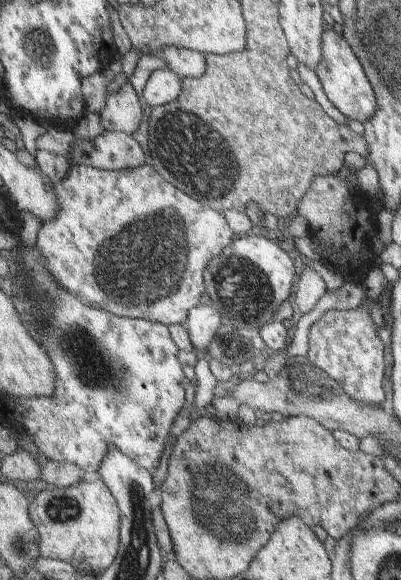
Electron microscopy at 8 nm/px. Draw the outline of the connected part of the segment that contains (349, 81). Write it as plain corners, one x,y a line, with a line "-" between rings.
332,29
321,32
319,63
315,66
315,74
328,102
343,114
345,118
352,118
364,124
377,112
374,93
361,64
352,52
350,45
342,34

